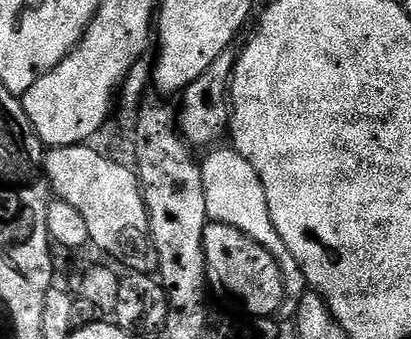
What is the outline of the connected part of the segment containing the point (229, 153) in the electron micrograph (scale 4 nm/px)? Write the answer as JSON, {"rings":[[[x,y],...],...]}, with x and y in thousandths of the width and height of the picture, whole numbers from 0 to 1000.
{"rings":[[[572,437],[535,440],[509,440],[499,451],[506,457],[491,466],[487,493],[501,555],[506,640],[513,652],[560,661],[569,673],[579,673],[667,755],[667,767],[681,785],[681,805],[691,814],[696,876],[686,926],[693,926],[701,944],[718,941],[720,894],[752,853],[735,791],[715,767],[715,755],[696,732],[696,720],[686,720],[686,696],[676,696],[676,684],[667,673],[667,649],[657,649],[657,614],[647,602],[647,566],[637,555],[637,531],[628,531],[628,507],[618,507],[618,496],[608,496],[603,475]]]}

